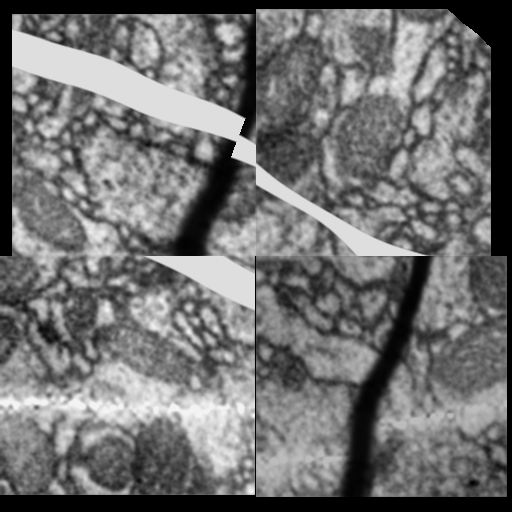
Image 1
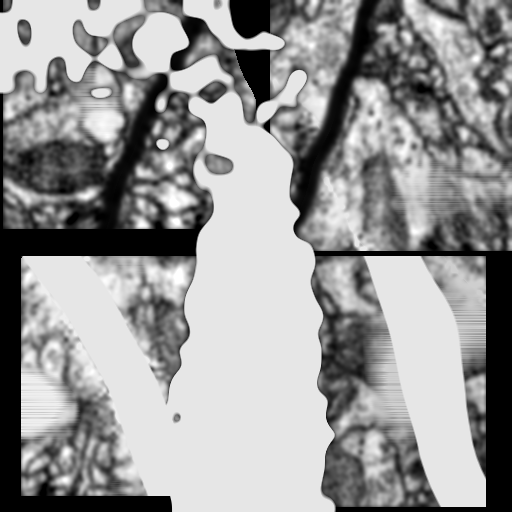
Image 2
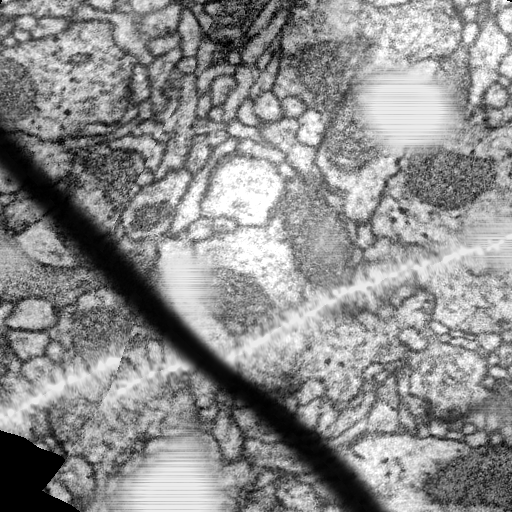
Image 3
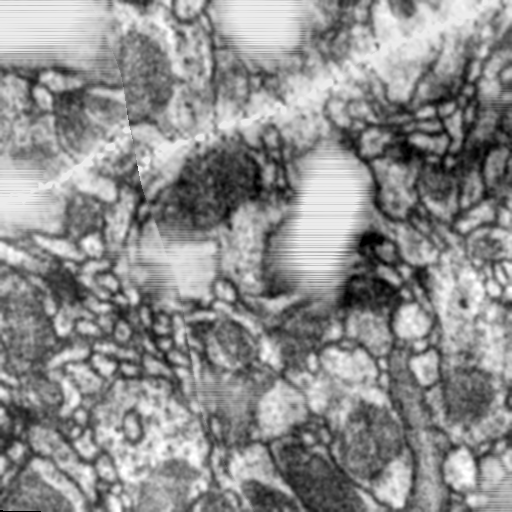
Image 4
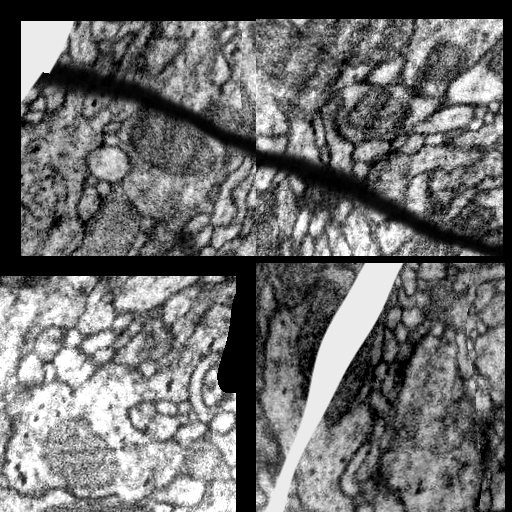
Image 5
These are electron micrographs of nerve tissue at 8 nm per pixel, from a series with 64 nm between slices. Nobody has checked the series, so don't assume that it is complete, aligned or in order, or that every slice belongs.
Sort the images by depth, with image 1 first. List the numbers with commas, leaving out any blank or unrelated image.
1, 5, 2, 4, 3

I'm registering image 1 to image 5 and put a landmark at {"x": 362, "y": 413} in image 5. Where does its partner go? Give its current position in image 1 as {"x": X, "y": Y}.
{"x": 93, "y": 224}

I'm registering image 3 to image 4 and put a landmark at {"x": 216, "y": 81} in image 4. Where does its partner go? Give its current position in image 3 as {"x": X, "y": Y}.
{"x": 416, "y": 250}

